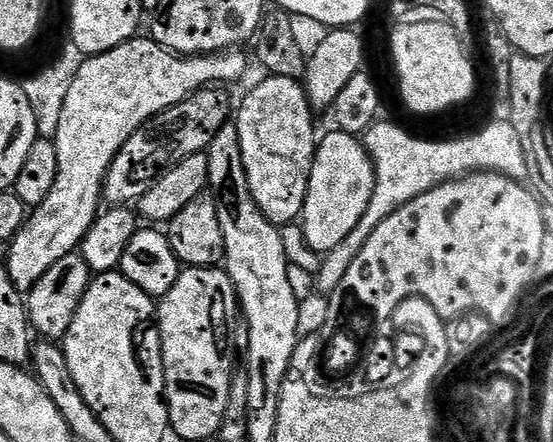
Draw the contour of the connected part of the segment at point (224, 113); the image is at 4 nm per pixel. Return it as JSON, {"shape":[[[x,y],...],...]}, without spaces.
{"shape":[[[203,89],[184,101],[153,115],[116,153],[102,186],[102,198],[110,205],[134,205],[169,169],[193,155],[201,155],[231,118],[232,107],[218,89]]]}

